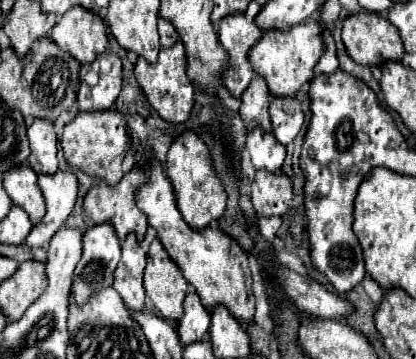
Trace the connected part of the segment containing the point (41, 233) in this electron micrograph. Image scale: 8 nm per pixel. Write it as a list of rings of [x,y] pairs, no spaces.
[[[56,171],[52,175],[38,175],[38,185],[46,199],[46,215],[42,223],[34,225],[26,237],[26,245],[44,247],[52,235],[62,227],[76,203],[76,175],[72,171]]]

